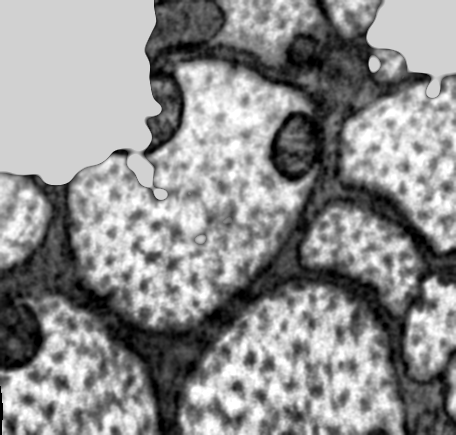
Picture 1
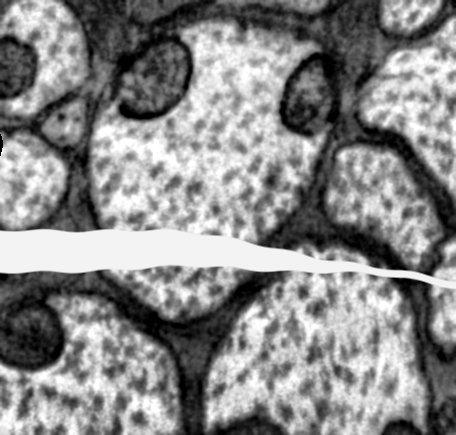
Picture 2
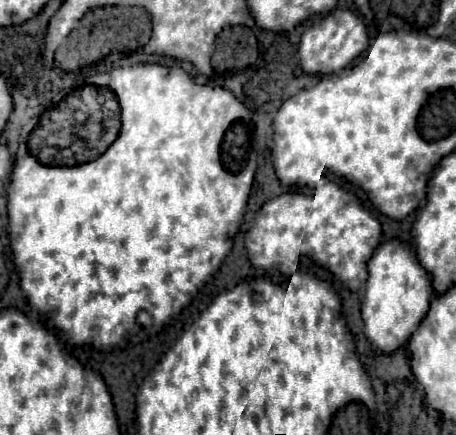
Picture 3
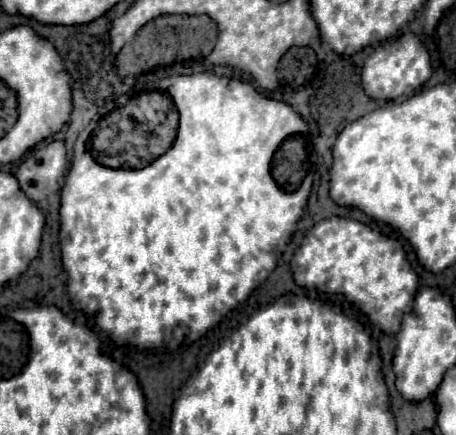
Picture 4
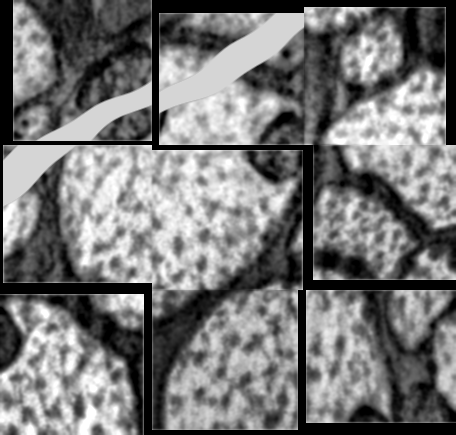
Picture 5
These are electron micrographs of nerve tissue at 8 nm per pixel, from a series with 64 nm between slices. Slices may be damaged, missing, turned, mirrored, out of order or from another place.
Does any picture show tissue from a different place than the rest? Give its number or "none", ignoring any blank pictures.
none

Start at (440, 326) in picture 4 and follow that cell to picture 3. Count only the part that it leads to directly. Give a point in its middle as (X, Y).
(397, 297)

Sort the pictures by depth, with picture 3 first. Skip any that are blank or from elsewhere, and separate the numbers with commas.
3, 4, 1, 5, 2

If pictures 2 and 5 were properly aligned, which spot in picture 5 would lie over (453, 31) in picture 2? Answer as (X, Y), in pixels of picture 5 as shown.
(418, 79)

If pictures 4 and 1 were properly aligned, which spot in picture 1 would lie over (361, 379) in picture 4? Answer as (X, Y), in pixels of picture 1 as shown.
(364, 369)

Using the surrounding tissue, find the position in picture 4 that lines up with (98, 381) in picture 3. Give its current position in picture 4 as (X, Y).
(129, 391)

